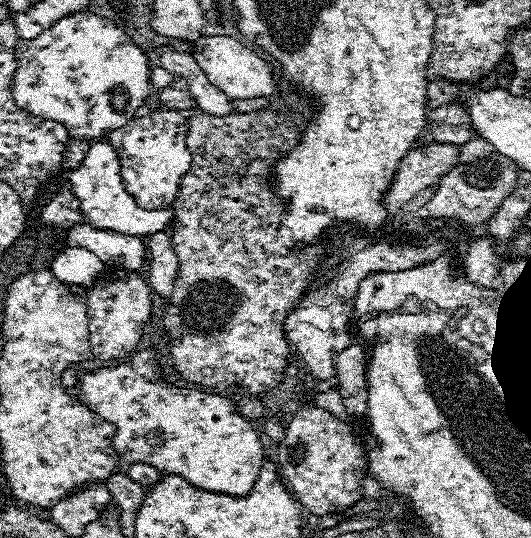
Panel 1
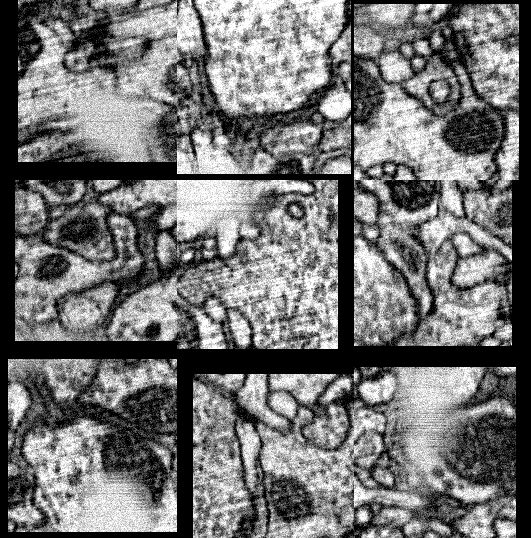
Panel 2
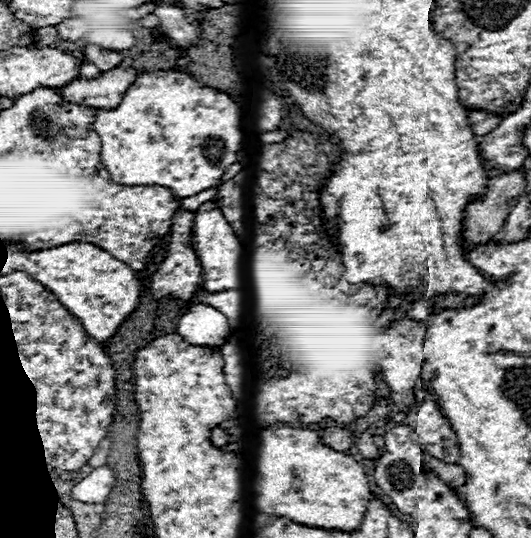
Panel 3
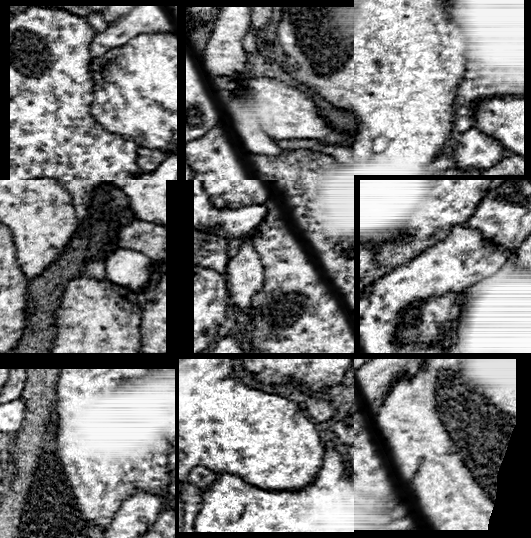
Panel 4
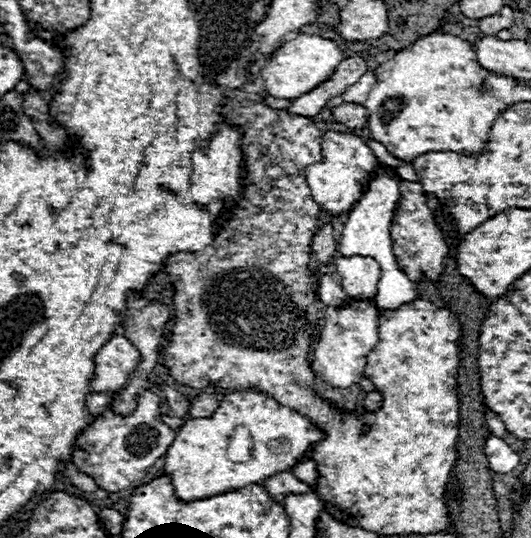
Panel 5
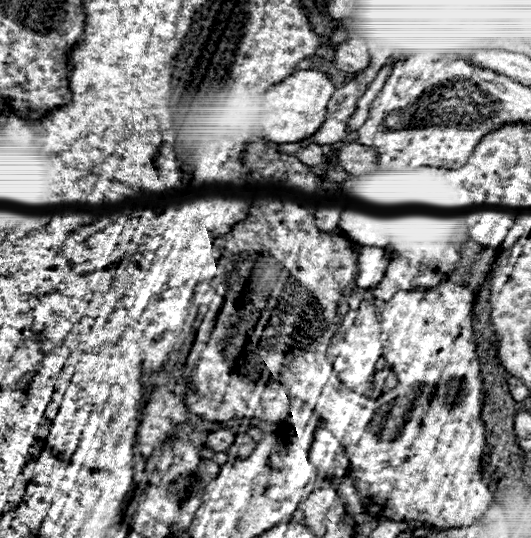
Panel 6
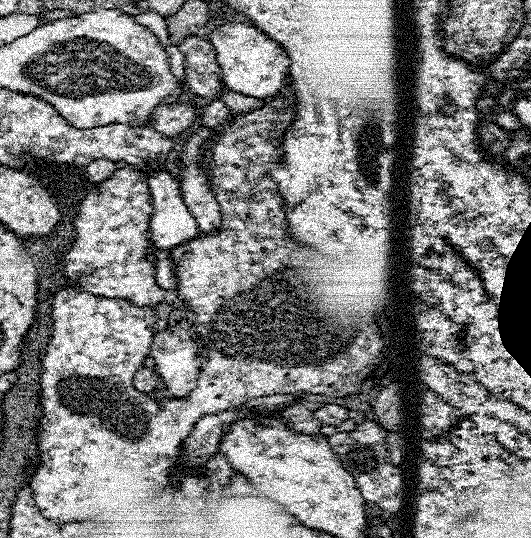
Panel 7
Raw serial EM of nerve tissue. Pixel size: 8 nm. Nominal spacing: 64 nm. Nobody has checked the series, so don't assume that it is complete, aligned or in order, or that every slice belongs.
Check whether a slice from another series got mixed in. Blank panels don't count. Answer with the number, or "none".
2

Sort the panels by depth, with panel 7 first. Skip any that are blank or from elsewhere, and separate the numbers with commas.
7, 6, 5, 3, 1, 4

